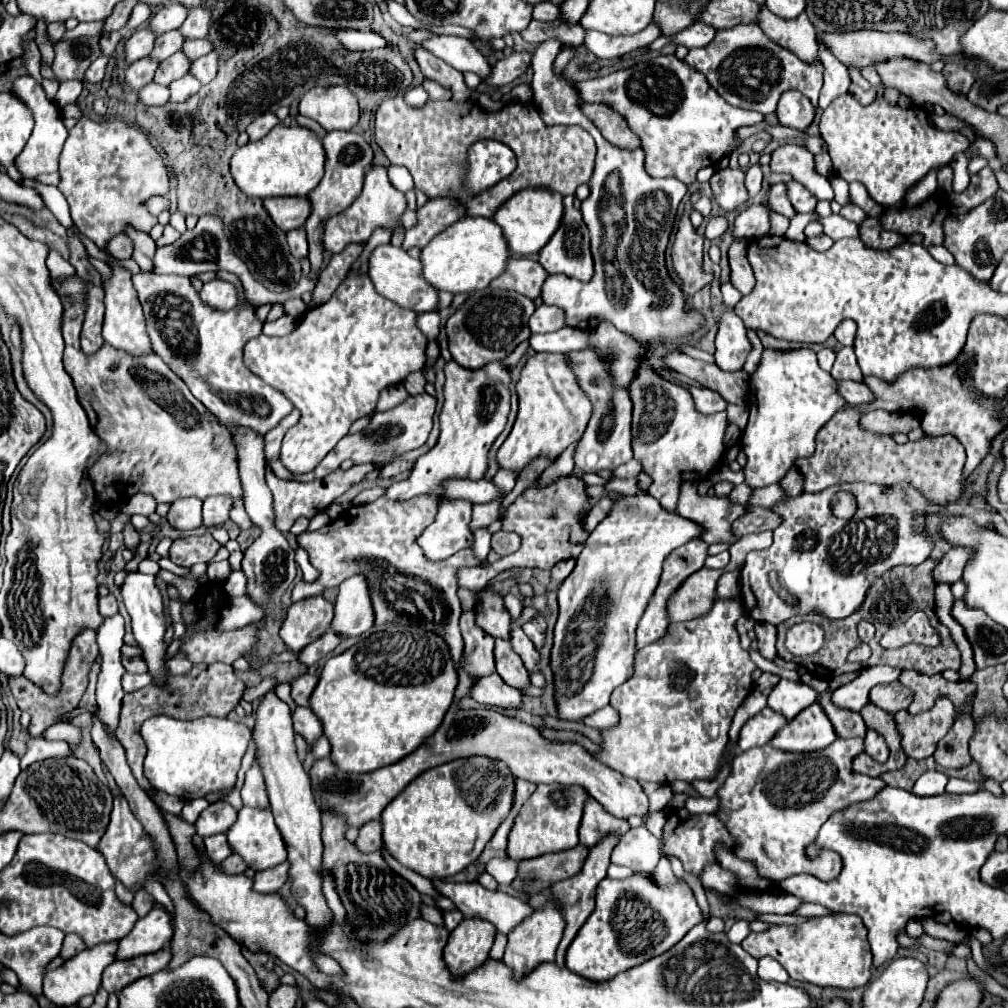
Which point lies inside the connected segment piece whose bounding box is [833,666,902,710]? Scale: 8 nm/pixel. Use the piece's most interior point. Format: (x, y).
(855, 694)

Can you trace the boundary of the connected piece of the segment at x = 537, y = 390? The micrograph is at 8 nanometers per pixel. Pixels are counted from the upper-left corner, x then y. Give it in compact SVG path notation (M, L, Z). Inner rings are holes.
M535 354L535 356L527 358L527 362L521 370L519 382L515 384L515 390L519 396L519 412L517 412L517 420L515 420L511 434L507 436L507 440L503 442L503 446L497 452L497 462L501 468L521 472L533 458L544 456L554 461L569 444L577 442L587 428L593 406L591 406L591 400L587 398L587 394L581 390L567 354Z

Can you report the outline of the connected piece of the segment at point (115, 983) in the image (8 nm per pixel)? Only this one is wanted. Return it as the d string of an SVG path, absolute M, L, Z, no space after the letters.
M163 948L153 954L145 954L145 956L137 956L137 958L129 958L129 960L117 960L105 970L101 986L107 992L121 992L133 980L163 970L171 962L171 958L173 958L171 950Z

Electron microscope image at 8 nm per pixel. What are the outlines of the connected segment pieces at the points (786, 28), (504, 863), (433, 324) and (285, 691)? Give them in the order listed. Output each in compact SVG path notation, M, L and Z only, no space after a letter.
M765 6L761 8L759 18L761 30L779 46L793 52L797 58L801 58L807 64L819 62L819 46L815 42L815 28L807 20L805 14L799 14L793 20L781 20L775 14L771 14Z
M491 858L491 862L487 862L485 870L499 882L499 884L509 884L511 880L515 880L517 874L517 860L501 860L501 858Z
M439 312L417 314L417 324L419 324L421 332L423 332L429 340L437 340L439 330L441 330L441 316L439 316Z
M278 683L277 684L276 686L277 696L289 705L290 711L292 714L295 708L297 707L297 705L292 700L290 692L291 692L291 686L289 683Z

